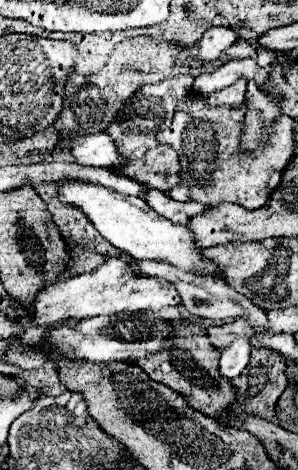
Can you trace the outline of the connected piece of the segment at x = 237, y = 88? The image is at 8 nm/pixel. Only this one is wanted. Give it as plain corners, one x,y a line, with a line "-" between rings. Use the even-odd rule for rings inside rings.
238,80
238,84
232,84
230,88
224,88
222,92
214,92
208,96
208,104
214,106
238,106
244,102
244,92
246,92
246,80

